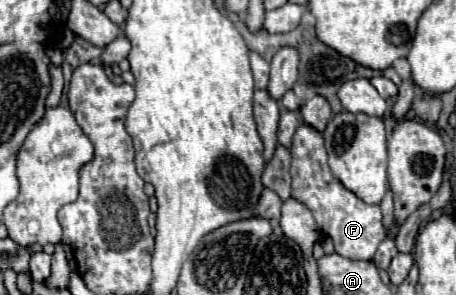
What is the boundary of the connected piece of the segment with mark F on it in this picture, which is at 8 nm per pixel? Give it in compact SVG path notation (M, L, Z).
M300 121L294 137L292 137L292 197L298 197L318 221L318 227L324 235L330 235L334 241L334 249L338 255L352 261L372 261L380 241L386 239L386 231L382 225L382 213L378 205L368 205L358 199L352 191L344 189L338 179L328 169L328 157L324 149L322 133L314 127Z

